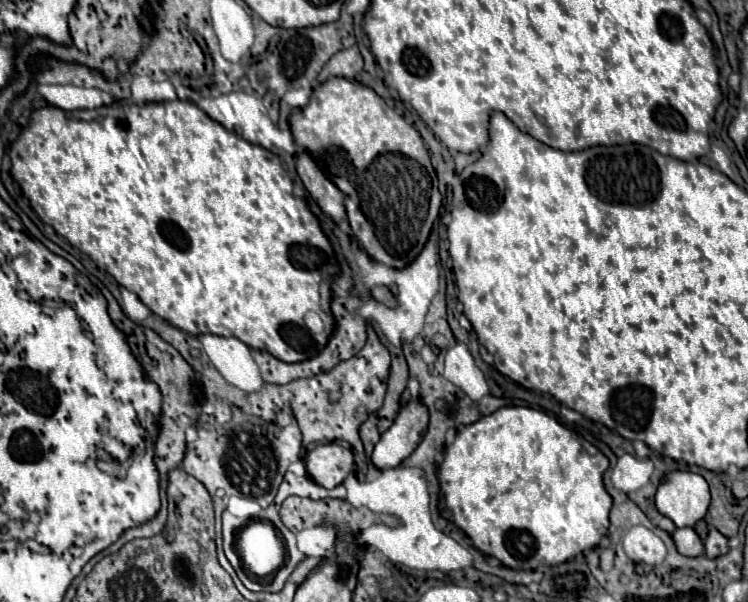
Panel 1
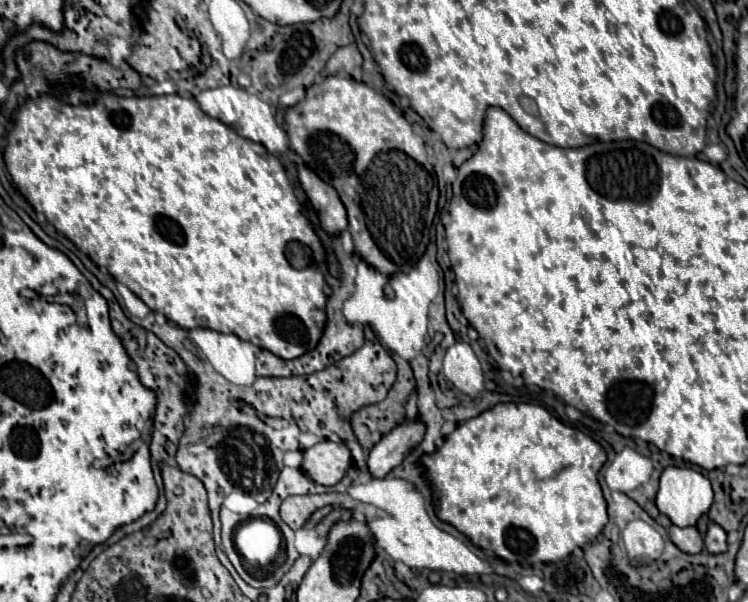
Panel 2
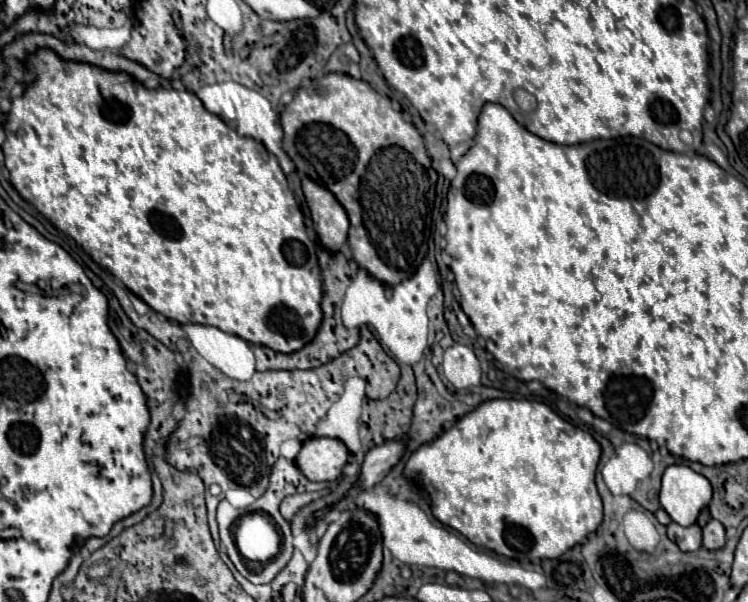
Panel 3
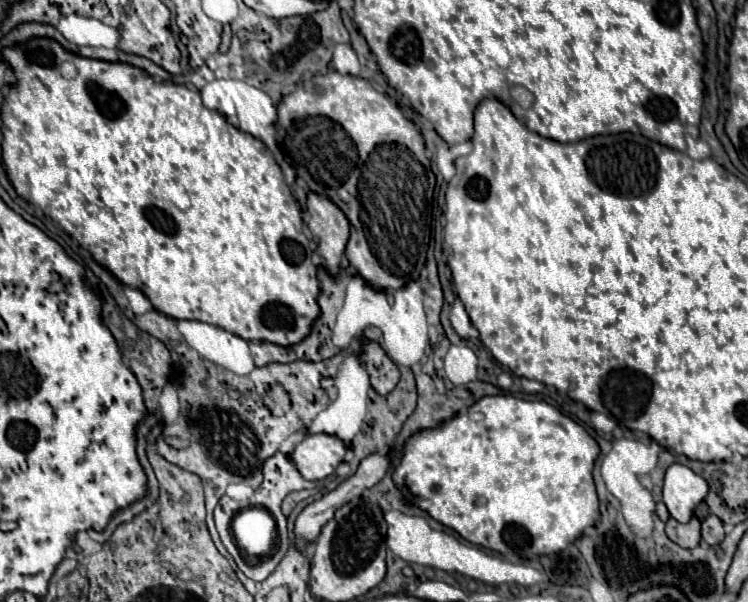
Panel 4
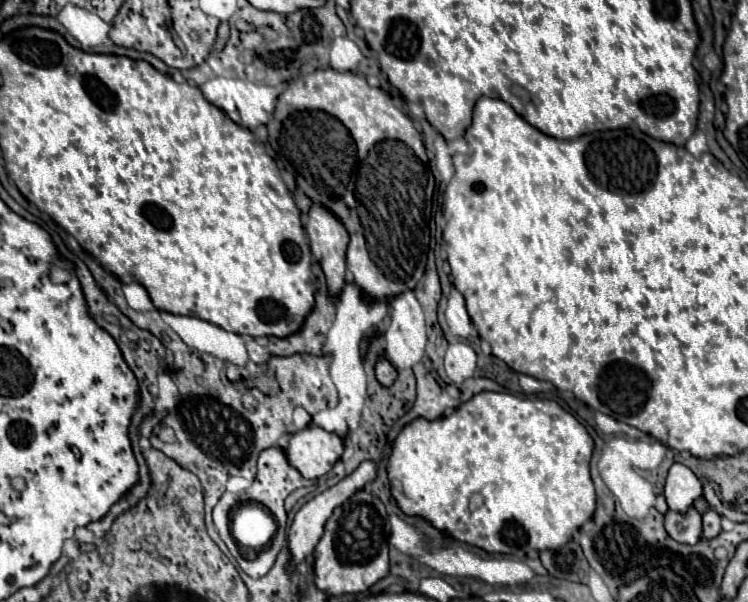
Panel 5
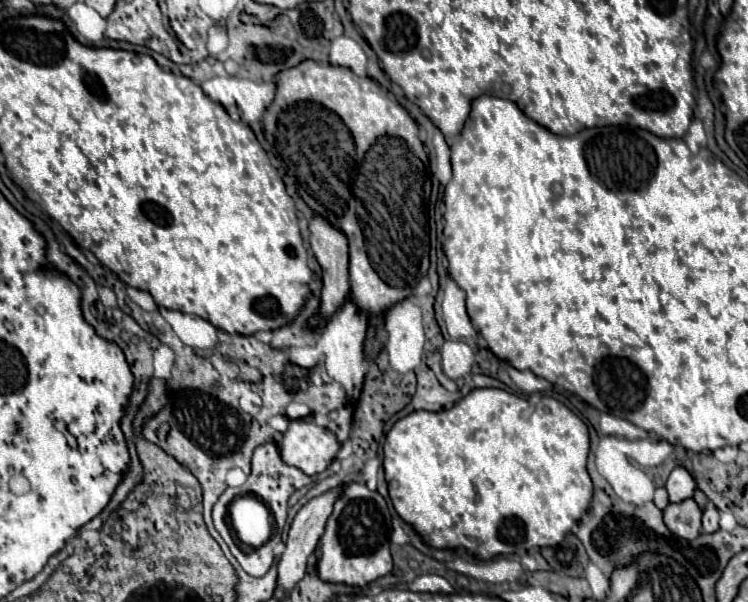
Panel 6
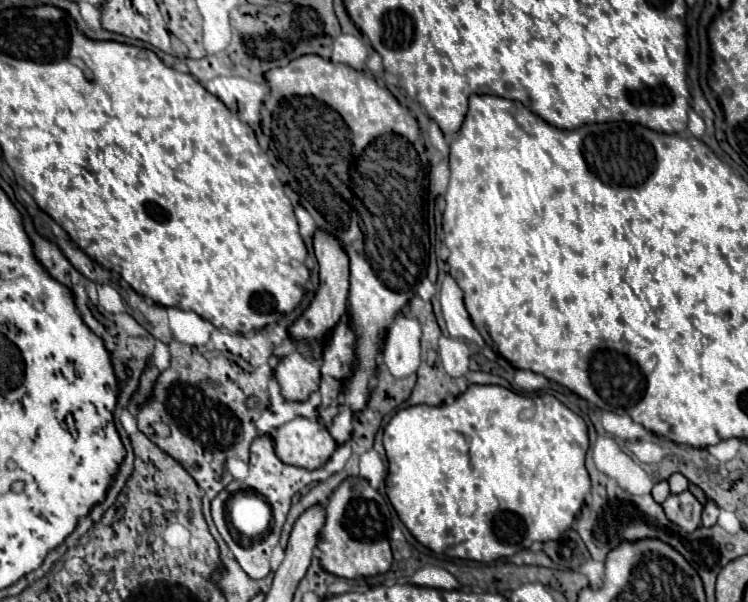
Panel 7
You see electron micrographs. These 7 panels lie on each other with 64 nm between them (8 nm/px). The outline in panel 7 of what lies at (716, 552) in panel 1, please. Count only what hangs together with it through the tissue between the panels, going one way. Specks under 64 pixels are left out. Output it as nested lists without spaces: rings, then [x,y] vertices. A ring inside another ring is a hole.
[[[708,500],[704,506],[704,512],[702,512],[702,526],[706,526],[706,528],[714,526],[718,520],[718,514],[720,514],[720,508],[712,500]]]

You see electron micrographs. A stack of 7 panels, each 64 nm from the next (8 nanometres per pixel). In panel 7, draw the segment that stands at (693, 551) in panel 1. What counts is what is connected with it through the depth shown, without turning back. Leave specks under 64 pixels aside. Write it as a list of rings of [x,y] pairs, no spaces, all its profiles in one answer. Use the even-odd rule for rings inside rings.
[[[670,494],[666,502],[662,504],[668,520],[676,524],[682,532],[694,532],[700,528],[700,516],[702,516],[702,504],[690,494]]]

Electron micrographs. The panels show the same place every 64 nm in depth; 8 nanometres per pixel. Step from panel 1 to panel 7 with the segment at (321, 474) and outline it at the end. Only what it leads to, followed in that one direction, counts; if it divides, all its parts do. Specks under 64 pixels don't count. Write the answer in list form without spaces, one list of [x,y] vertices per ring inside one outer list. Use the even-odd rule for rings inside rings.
[[[294,418],[280,426],[276,430],[274,444],[276,454],[284,460],[284,464],[306,470],[322,468],[338,446],[326,426],[308,418]]]

